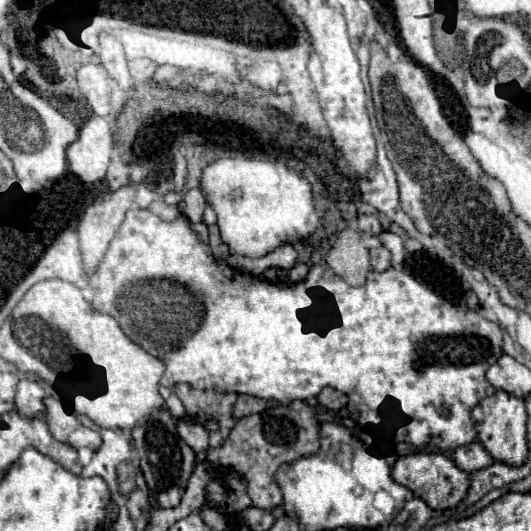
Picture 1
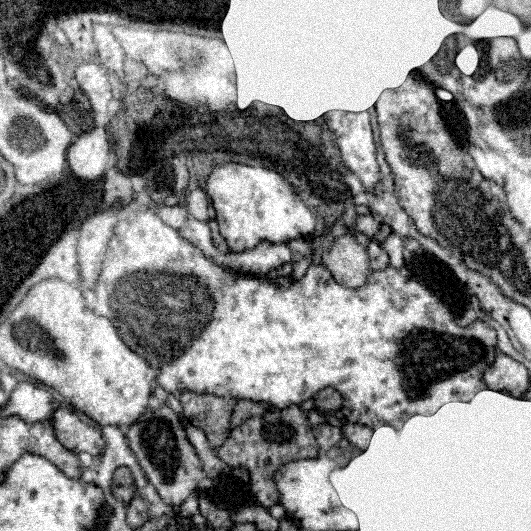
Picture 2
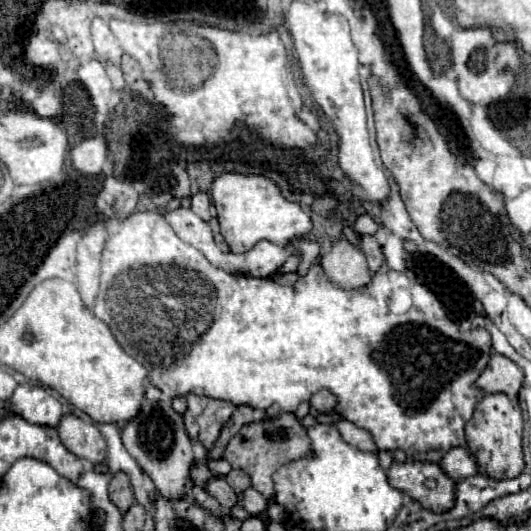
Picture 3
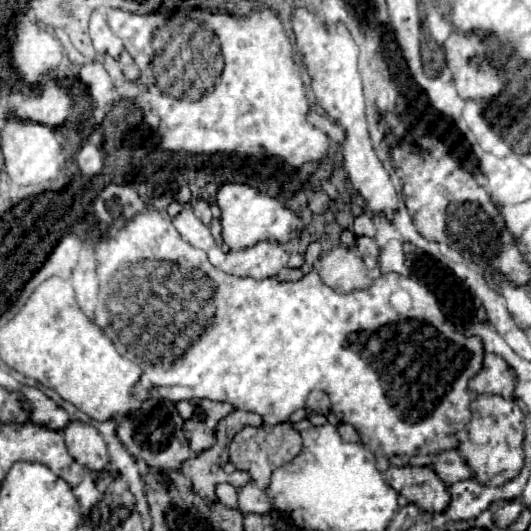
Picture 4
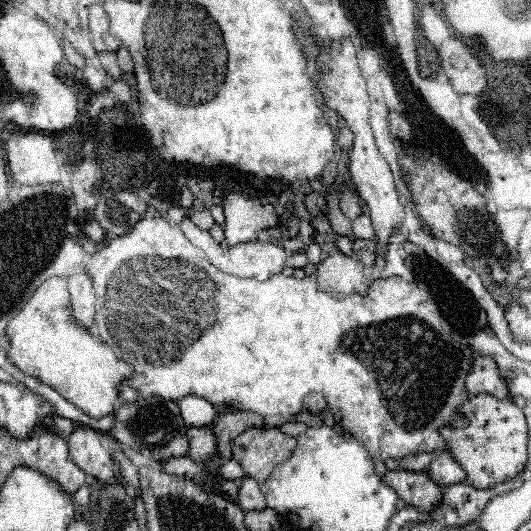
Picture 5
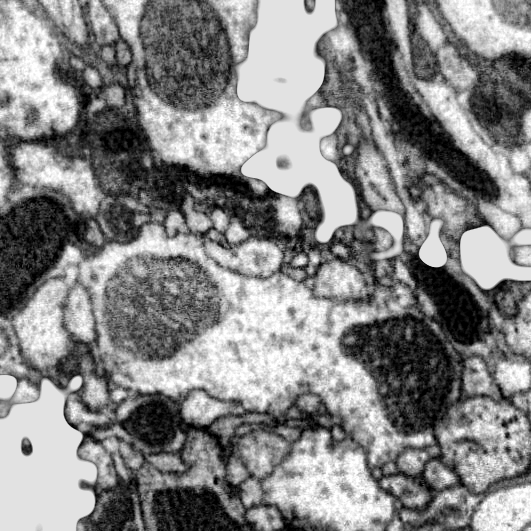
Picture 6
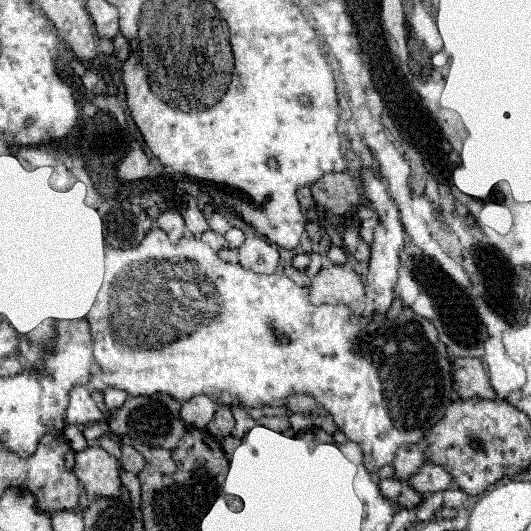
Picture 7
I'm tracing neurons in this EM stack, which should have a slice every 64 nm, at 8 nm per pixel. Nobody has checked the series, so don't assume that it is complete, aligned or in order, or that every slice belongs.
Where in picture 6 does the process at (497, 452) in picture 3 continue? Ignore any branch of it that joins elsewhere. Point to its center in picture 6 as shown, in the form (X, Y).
(486, 441)

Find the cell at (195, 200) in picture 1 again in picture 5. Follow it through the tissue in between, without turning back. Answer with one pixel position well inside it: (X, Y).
(203, 218)

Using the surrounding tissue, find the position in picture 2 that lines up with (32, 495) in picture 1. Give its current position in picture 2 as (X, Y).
(32, 495)

